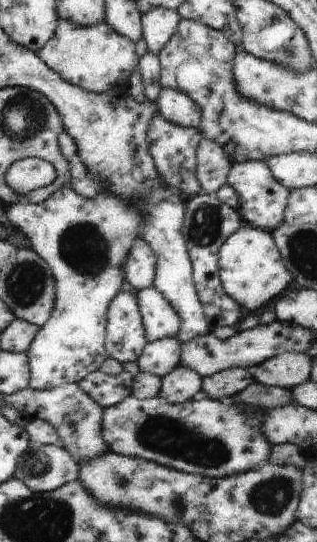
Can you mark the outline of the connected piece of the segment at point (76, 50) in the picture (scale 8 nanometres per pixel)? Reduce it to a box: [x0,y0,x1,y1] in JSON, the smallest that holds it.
[36,19,138,94]

